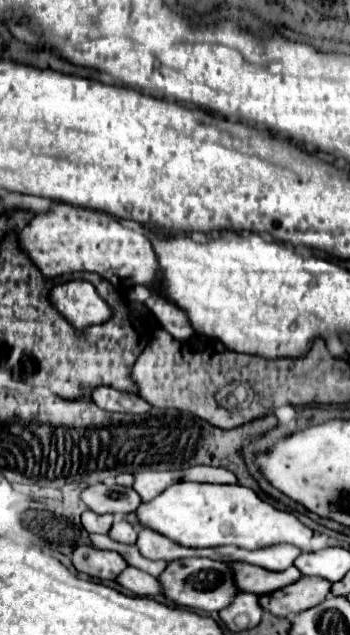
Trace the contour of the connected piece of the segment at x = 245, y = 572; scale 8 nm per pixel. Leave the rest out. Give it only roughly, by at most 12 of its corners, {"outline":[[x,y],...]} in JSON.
{"outline":[[234,562],[238,588],[258,596],[302,578],[296,566],[270,572]]}

